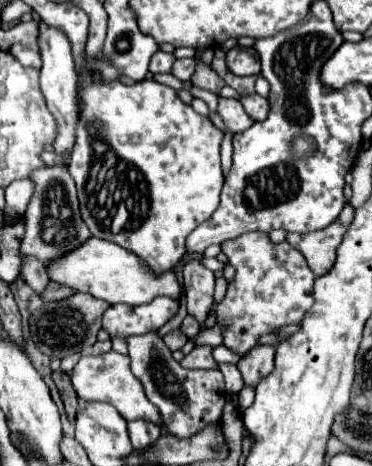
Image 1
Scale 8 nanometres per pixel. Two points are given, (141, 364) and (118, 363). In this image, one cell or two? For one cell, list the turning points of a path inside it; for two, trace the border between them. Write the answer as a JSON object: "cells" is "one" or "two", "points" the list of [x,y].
{"cells":"two","points":[[127,354],[131,360],[132,372],[142,382],[147,399],[158,408],[162,415],[162,429]]}

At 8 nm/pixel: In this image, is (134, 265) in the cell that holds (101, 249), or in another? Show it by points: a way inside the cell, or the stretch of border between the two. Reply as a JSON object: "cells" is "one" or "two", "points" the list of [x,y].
{"cells":"one","points":[[118,256]]}

